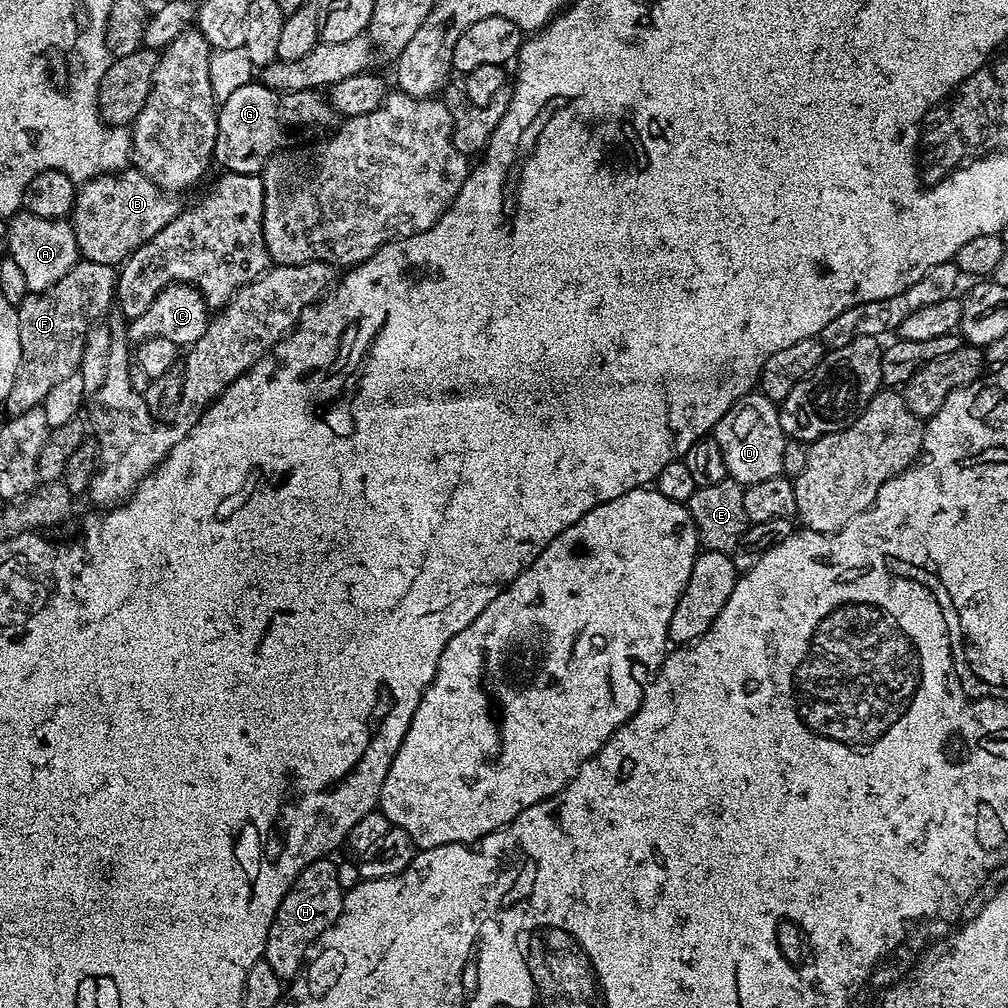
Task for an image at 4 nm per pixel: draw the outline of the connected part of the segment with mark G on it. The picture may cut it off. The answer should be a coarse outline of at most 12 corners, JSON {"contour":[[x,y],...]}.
{"contour":[[238,86],[216,113],[215,163],[256,174],[333,119],[319,91]]}

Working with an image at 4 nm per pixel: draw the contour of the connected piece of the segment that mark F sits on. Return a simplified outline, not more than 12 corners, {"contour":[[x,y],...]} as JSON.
{"contour":[[81,259],[18,305],[22,358],[9,417],[80,371],[88,316],[117,269]]}

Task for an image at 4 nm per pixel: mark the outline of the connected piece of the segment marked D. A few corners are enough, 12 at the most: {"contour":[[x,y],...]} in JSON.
{"contour":[[749,392],[714,439],[742,486],[784,471],[777,401]]}

